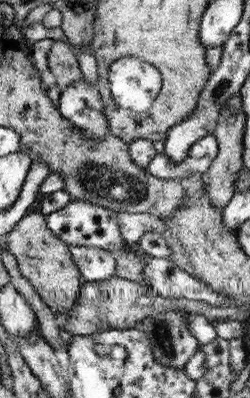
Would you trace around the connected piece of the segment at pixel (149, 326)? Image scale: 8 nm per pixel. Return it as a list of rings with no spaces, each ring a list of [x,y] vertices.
[[[164,311],[144,319],[140,326],[149,337],[156,360],[169,368],[184,369],[199,349],[199,342],[188,329],[187,312]]]

